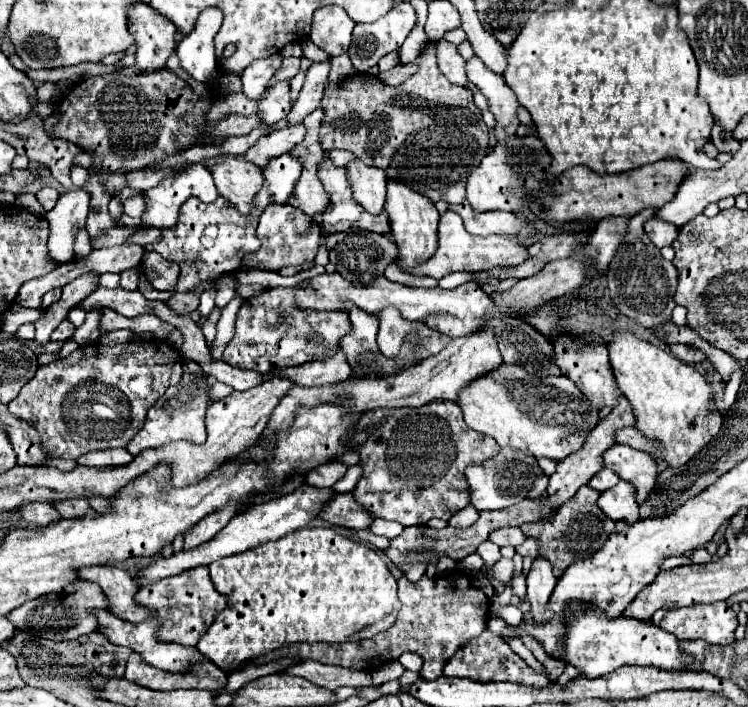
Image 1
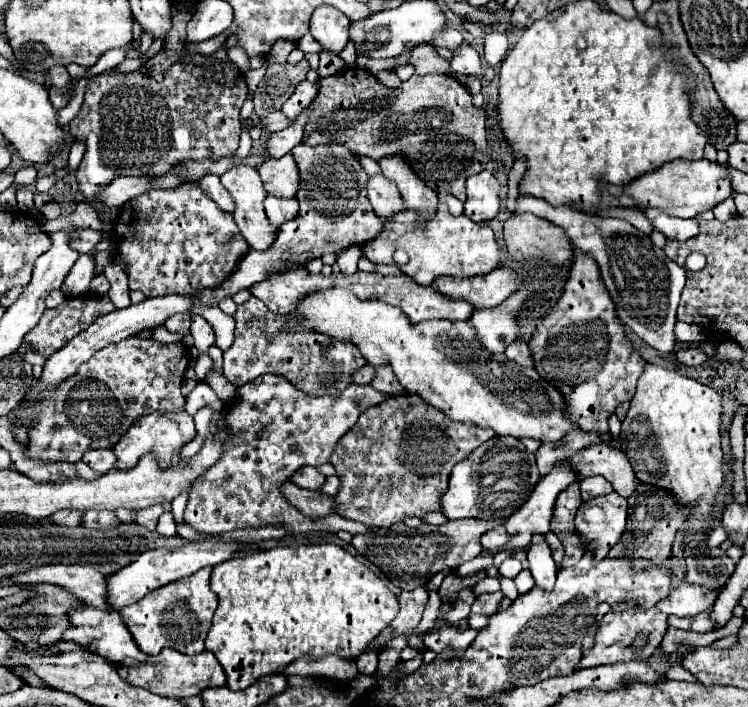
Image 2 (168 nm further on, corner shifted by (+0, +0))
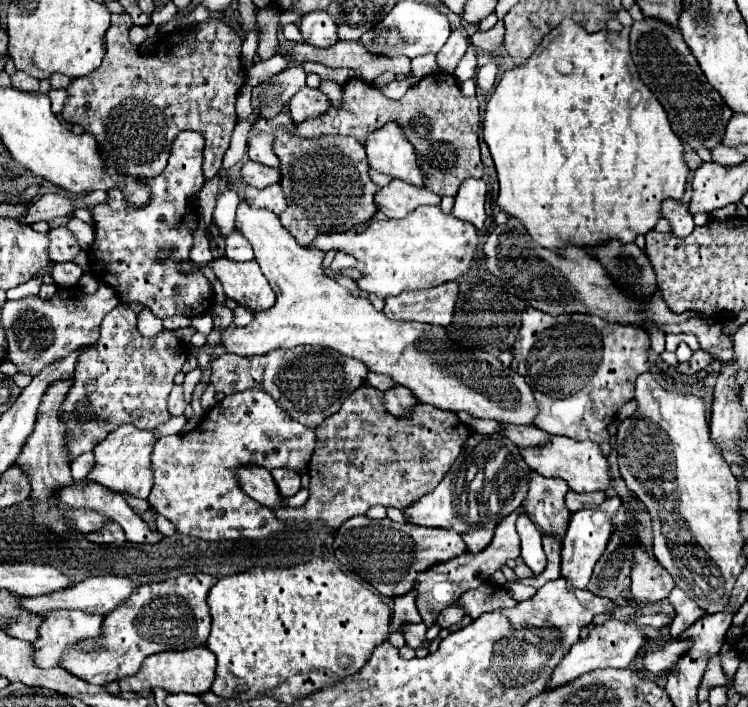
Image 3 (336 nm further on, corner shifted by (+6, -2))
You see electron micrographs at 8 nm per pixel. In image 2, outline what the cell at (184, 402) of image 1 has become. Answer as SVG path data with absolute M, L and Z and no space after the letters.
M176 410L176 412L152 412L148 416L142 416L138 422L132 424L132 428L124 434L124 438L112 448L116 454L116 468L130 468L138 462L140 456L154 452L160 460L162 466L168 466L172 456L178 454L188 442L196 438L196 426L192 416L186 410Z

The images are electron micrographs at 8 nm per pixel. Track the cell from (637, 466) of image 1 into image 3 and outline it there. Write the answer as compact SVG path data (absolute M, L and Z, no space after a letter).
M552 436L544 448L520 448L520 454L524 456L526 464L544 476L558 476L566 480L570 490L574 492L594 492L594 490L606 490L610 486L608 478L608 462L600 452L600 446L596 442L584 440L572 440L564 436Z

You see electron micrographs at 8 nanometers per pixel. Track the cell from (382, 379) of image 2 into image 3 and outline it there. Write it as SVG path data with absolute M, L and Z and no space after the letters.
M396 386L388 392L384 392L386 398L386 410L394 416L410 416L412 408L416 406L416 398L412 398L412 392L408 392L408 388L404 386Z

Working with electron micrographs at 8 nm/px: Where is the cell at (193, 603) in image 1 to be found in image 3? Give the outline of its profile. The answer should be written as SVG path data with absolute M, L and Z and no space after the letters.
M182 574L164 582L142 584L128 596L128 602L104 618L104 636L100 636L100 640L88 640L88 644L80 644L80 648L72 648L72 652L60 660L60 666L90 684L108 684L136 674L150 654L206 644L210 634L210 608L206 598L212 584L216 584L216 578L208 574Z

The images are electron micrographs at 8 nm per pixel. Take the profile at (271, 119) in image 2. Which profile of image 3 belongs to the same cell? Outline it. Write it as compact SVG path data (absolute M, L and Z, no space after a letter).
M434 72L426 78L422 78L418 84L414 84L402 100L390 100L386 96L382 96L380 90L376 90L374 86L354 78L348 80L344 84L344 106L340 110L332 108L330 112L326 112L320 118L314 120L306 120L302 124L296 124L296 132L298 136L330 136L330 134L344 134L344 136L354 136L358 142L364 144L366 134L370 130L378 130L382 128L386 122L396 120L402 128L406 138L412 142L412 146L416 148L418 154L418 166L422 170L422 176L426 180L426 188L432 190L438 196L456 196L460 184L466 178L482 178L484 174L484 166L480 160L480 148L478 148L478 132L480 132L480 115L479 115L479 102L476 96L468 98L462 94L458 82L454 80L452 74L446 72Z

